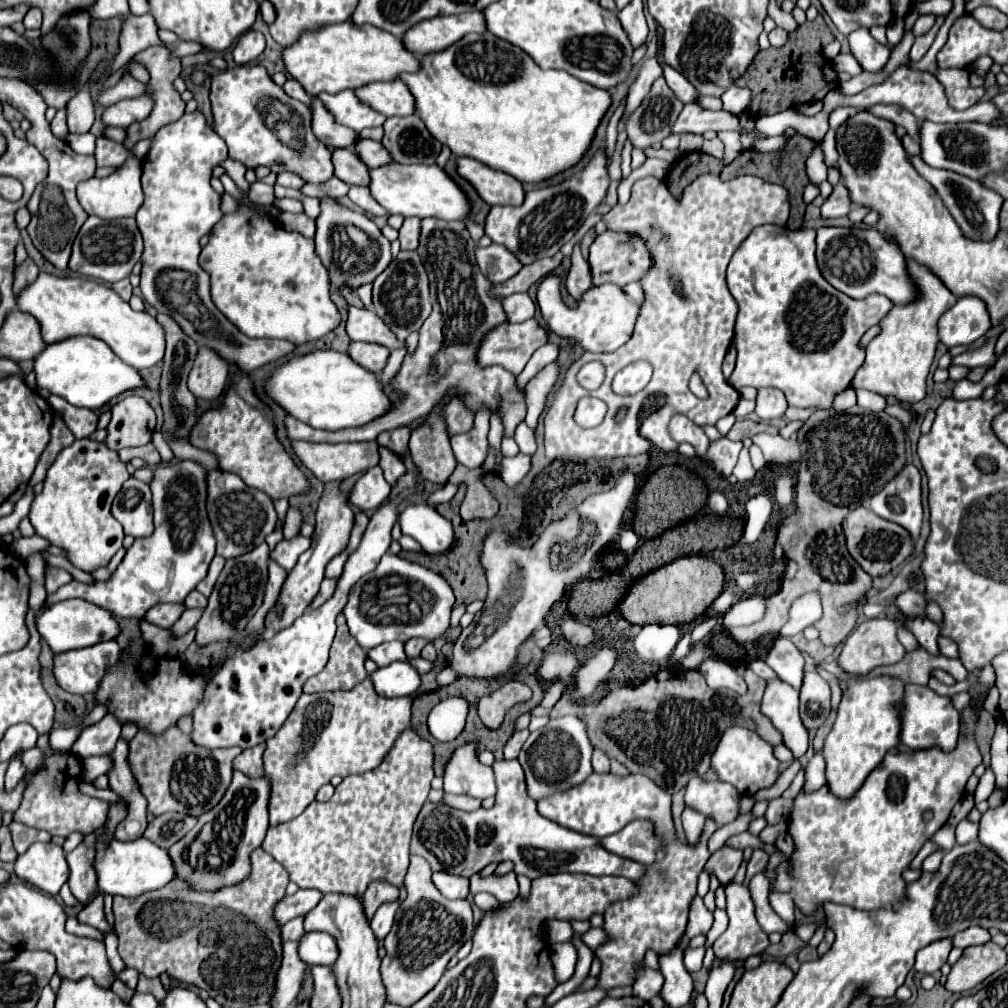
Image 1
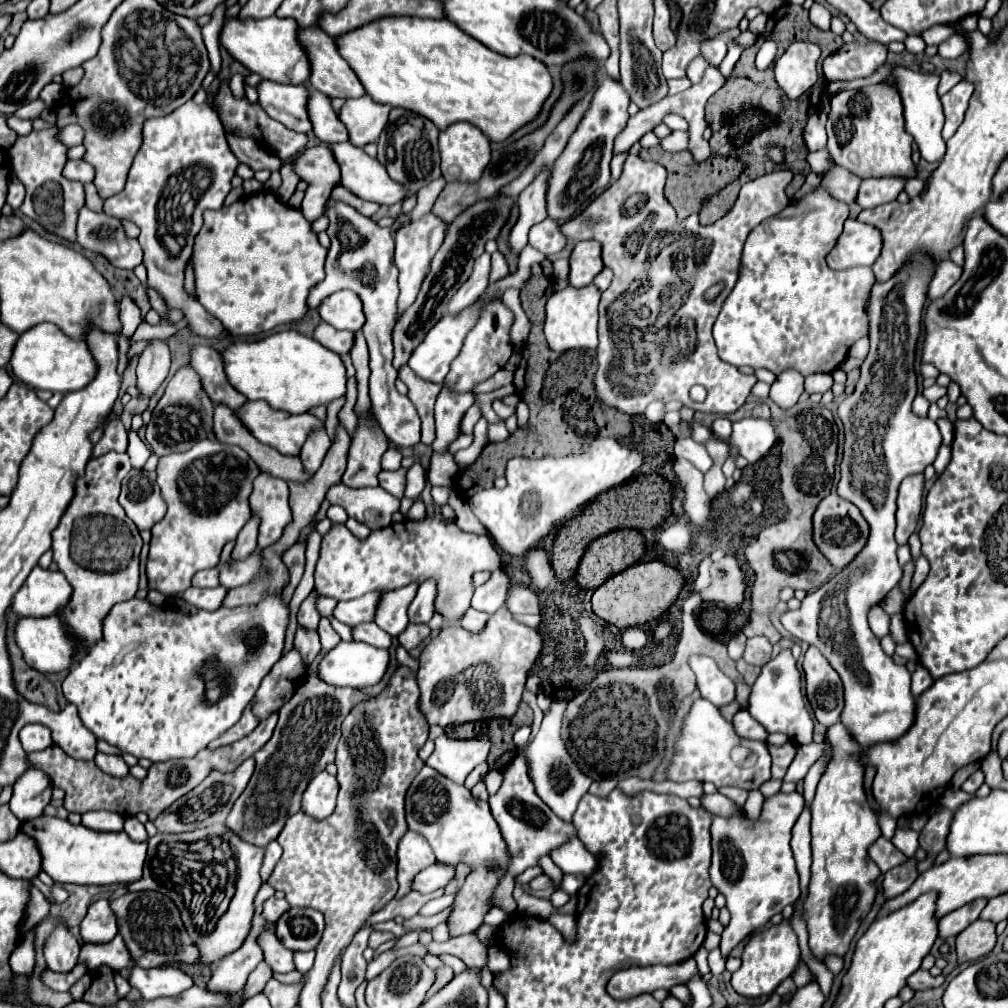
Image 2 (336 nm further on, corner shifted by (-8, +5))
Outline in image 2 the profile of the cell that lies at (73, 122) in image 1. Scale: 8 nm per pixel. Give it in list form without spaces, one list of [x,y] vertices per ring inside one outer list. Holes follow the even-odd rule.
[[[77,124],[63,126],[63,128],[59,130],[57,138],[59,138],[59,142],[61,142],[61,144],[65,144],[67,148],[77,146],[77,144],[81,144],[81,142],[83,142],[83,128],[79,128]]]

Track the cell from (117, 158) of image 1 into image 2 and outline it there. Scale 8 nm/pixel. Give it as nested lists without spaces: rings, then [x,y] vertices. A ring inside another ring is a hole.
[[[67,160],[65,168],[63,168],[63,176],[67,180],[75,180],[75,182],[91,182],[95,176],[95,170],[85,162],[85,160]]]

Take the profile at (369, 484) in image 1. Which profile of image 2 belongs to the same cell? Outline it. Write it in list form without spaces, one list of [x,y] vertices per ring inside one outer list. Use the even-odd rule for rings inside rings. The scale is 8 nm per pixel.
[[[391,446],[385,454],[383,454],[383,460],[381,460],[381,466],[383,468],[387,468],[387,470],[395,470],[395,468],[401,468],[401,452],[399,452],[399,448],[395,448],[395,446]]]

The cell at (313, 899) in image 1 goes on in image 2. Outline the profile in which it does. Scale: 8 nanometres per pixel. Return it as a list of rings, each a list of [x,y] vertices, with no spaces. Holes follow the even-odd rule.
[[[263,884],[259,890],[259,896],[255,898],[255,920],[253,920],[253,928],[251,928],[251,936],[247,936],[243,948],[235,950],[231,956],[223,958],[217,968],[215,974],[211,974],[211,980],[207,982],[207,990],[209,992],[221,992],[227,996],[233,996],[235,992],[239,992],[245,986],[245,980],[249,976],[249,972],[263,960],[263,952],[259,952],[259,946],[255,944],[255,936],[259,936],[259,932],[263,928],[275,928],[273,924],[269,924],[267,920],[263,920],[263,916],[259,916],[259,904],[267,898],[271,898],[275,894],[271,884]]]

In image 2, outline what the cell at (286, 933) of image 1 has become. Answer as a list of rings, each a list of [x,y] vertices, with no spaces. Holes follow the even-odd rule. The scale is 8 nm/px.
[[[263,962],[249,974],[249,978],[247,978],[247,984],[245,984],[245,994],[243,996],[255,996],[255,994],[259,994],[263,988],[265,988],[265,984],[267,984],[267,980],[271,978],[271,968],[267,968]]]

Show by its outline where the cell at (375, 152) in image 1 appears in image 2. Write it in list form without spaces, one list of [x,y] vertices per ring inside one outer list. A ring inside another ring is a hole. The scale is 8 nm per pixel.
[[[301,84],[301,86],[307,88],[307,92],[309,92],[307,114],[313,124],[313,134],[325,144],[345,142],[347,130],[343,128],[343,122],[337,118],[335,110],[331,108],[331,100],[307,84]]]

